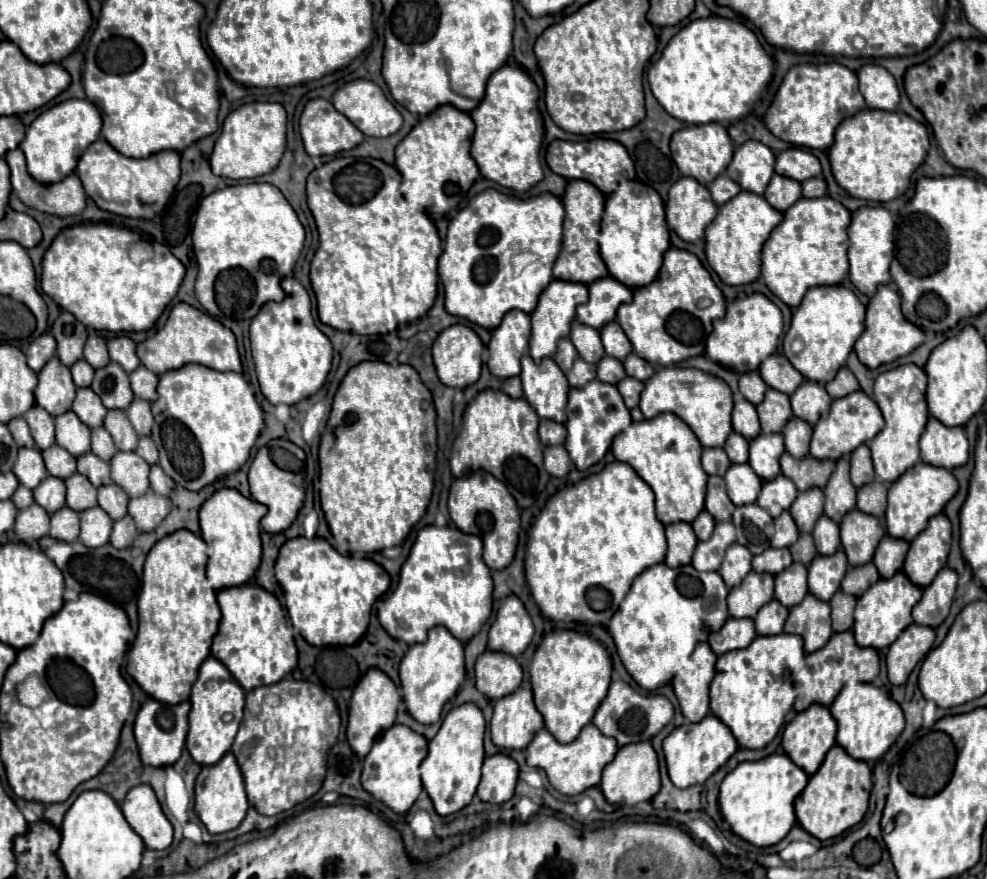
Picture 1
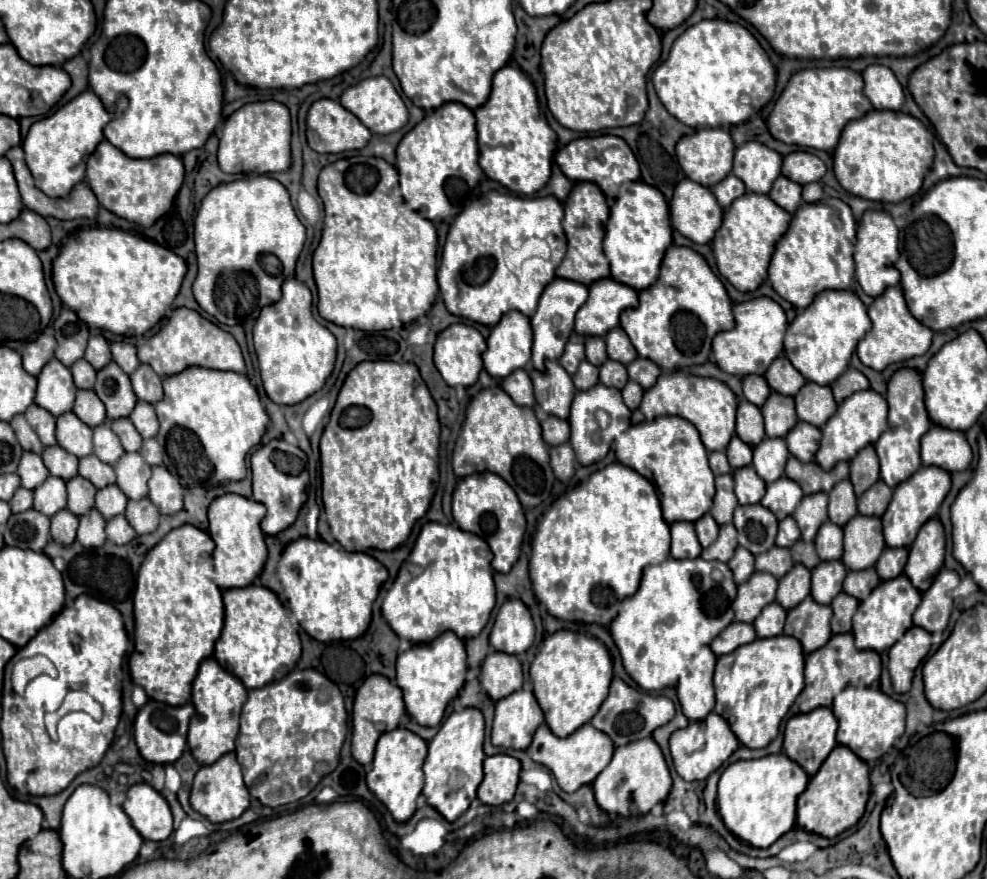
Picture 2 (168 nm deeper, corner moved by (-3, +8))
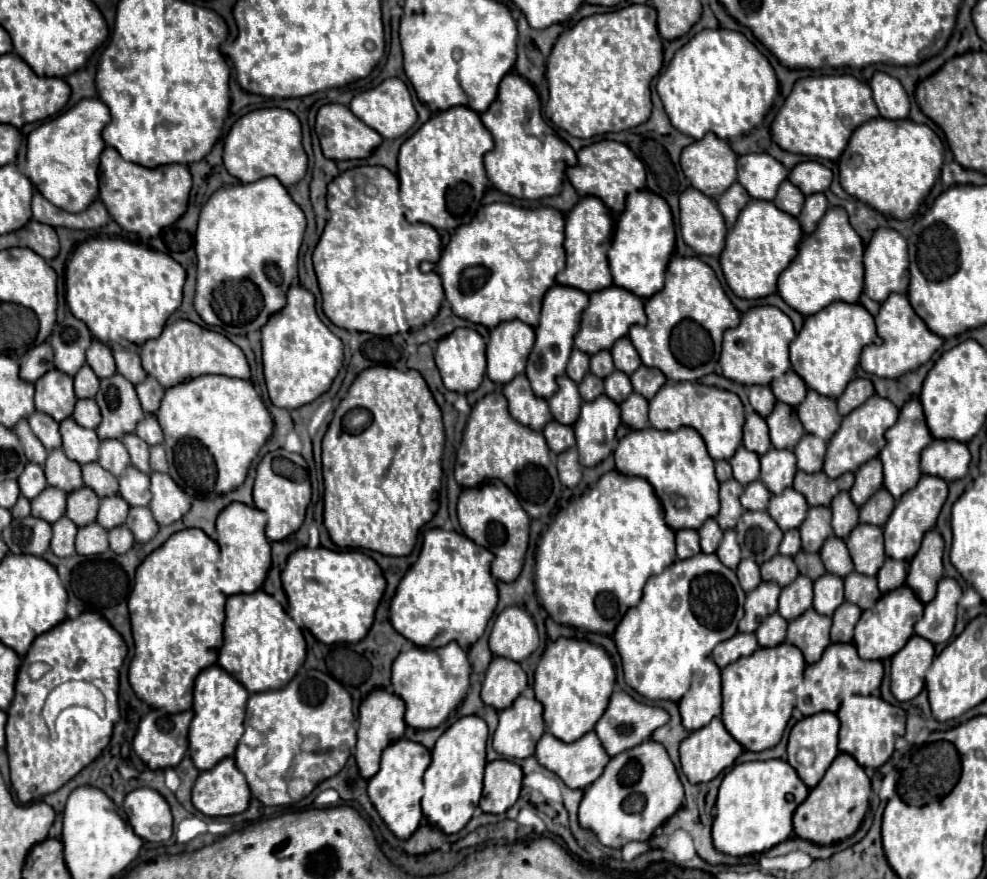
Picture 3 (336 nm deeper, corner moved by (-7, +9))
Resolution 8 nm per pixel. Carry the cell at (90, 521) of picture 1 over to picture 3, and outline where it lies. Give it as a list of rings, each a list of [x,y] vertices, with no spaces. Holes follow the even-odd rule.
[[[97,523],[79,527],[77,537],[75,537],[75,551],[79,555],[99,555],[109,549],[109,533],[101,529]]]

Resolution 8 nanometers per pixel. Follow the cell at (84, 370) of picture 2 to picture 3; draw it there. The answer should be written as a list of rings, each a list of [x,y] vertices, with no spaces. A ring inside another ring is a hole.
[[[83,365],[77,375],[73,377],[75,381],[75,393],[77,399],[89,399],[95,397],[97,389],[99,389],[99,377],[93,373],[93,369],[89,365]]]

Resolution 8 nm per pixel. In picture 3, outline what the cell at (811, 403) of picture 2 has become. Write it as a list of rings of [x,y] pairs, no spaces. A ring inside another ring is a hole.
[[[807,391],[805,401],[797,407],[797,415],[807,433],[829,441],[833,433],[837,433],[837,425],[841,425],[841,415],[837,413],[835,399],[819,395],[817,391]]]

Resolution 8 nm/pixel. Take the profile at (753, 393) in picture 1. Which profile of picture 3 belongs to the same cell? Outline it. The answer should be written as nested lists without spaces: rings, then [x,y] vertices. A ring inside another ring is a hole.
[[[751,385],[749,403],[755,413],[759,413],[761,417],[767,417],[773,411],[773,405],[777,403],[777,399],[773,397],[773,391],[767,385]]]

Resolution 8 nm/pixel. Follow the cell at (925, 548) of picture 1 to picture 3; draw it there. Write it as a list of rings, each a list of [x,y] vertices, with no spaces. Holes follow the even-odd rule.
[[[933,529],[925,535],[921,549],[911,559],[911,567],[907,575],[907,585],[909,589],[913,589],[915,597],[921,603],[929,603],[935,597],[935,587],[943,577],[941,559],[943,559],[943,539]]]

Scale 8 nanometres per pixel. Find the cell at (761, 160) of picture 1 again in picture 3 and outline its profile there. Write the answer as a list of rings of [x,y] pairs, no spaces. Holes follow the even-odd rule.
[[[749,153],[737,159],[737,181],[747,189],[751,199],[773,201],[787,175],[789,171],[767,153]]]

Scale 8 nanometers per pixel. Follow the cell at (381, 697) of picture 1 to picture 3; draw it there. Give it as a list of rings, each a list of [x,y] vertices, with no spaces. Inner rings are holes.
[[[375,689],[361,703],[361,707],[359,707],[359,729],[357,729],[357,749],[355,749],[355,761],[357,761],[361,777],[365,777],[365,779],[373,777],[379,769],[379,759],[381,759],[383,749],[389,743],[399,741],[403,737],[405,727],[407,727],[403,715],[405,715],[405,703],[395,693],[389,693],[385,689]]]

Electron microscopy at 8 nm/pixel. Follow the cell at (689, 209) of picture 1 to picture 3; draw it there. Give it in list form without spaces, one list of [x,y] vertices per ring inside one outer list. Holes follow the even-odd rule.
[[[693,187],[681,195],[681,235],[699,255],[717,257],[725,247],[727,227],[717,203]]]

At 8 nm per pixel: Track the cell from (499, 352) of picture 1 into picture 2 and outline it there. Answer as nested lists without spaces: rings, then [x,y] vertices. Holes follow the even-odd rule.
[[[511,310],[491,328],[487,350],[483,352],[485,370],[495,378],[505,378],[513,370],[525,368],[531,358],[531,342],[529,318],[519,310]]]

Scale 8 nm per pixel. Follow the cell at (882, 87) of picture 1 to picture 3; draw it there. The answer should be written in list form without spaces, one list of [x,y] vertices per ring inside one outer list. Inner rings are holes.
[[[875,73],[873,79],[869,81],[869,87],[873,91],[873,99],[877,103],[877,109],[881,117],[897,121],[897,119],[907,119],[909,115],[909,97],[903,89],[903,85],[887,75],[887,73]]]

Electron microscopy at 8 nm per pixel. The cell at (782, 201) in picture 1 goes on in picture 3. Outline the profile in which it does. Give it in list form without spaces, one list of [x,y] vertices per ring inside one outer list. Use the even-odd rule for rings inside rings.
[[[783,181],[781,187],[779,187],[779,191],[777,191],[777,197],[773,199],[773,203],[781,211],[785,211],[785,213],[789,213],[793,217],[797,217],[801,213],[803,201],[805,201],[805,195],[791,181]]]

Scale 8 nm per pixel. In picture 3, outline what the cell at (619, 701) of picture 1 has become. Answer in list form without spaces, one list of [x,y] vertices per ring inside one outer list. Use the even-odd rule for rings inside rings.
[[[615,691],[611,695],[609,709],[603,713],[603,717],[595,725],[595,733],[599,735],[601,745],[607,751],[607,755],[615,757],[617,753],[625,751],[625,749],[631,749],[633,745],[639,745],[641,741],[647,741],[651,737],[651,733],[657,727],[665,725],[667,721],[669,721],[669,713],[667,711],[663,711],[659,707],[651,707],[651,705],[639,703],[631,695],[627,695],[625,691]]]

